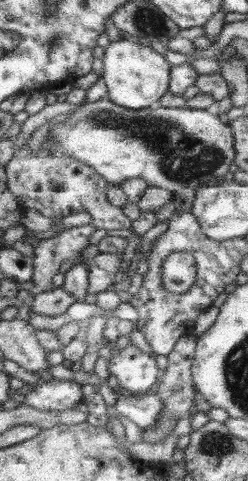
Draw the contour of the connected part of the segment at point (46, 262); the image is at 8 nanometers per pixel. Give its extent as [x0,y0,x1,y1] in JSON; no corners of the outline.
[29,223,95,297]

